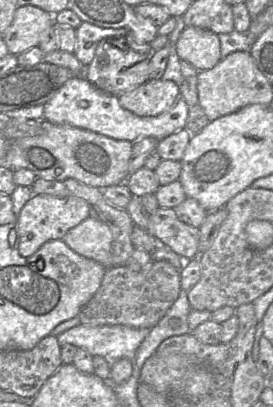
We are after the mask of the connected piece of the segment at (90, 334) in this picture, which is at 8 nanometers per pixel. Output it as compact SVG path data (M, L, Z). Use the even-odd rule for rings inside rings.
M80 324L56 338L60 346L66 344L87 350L92 356L102 356L109 366L121 358L128 358L135 368L136 350L151 329L137 329L124 325L87 326Z

